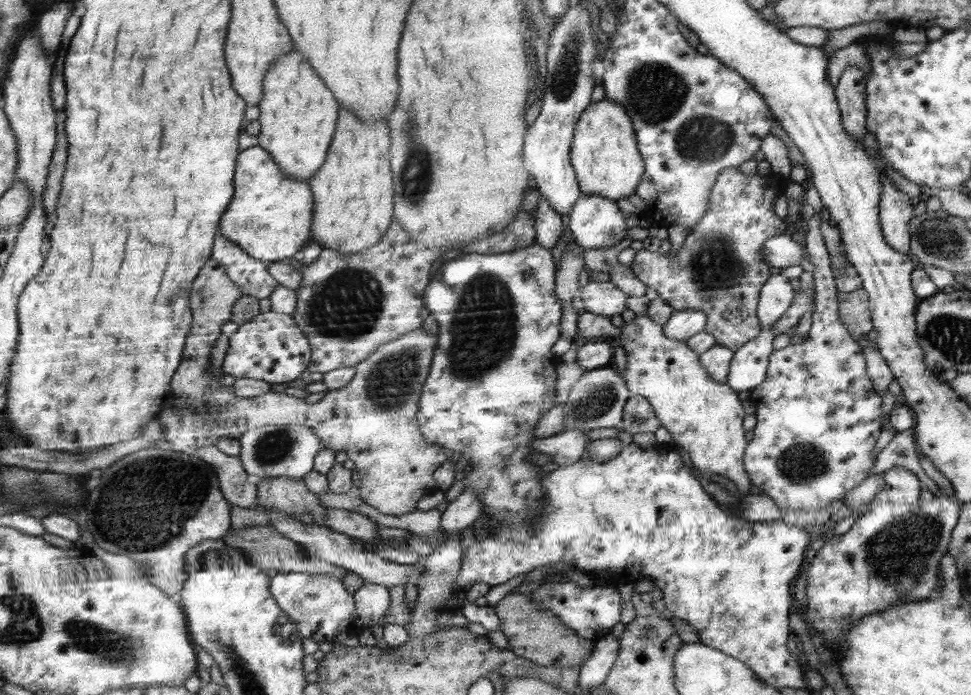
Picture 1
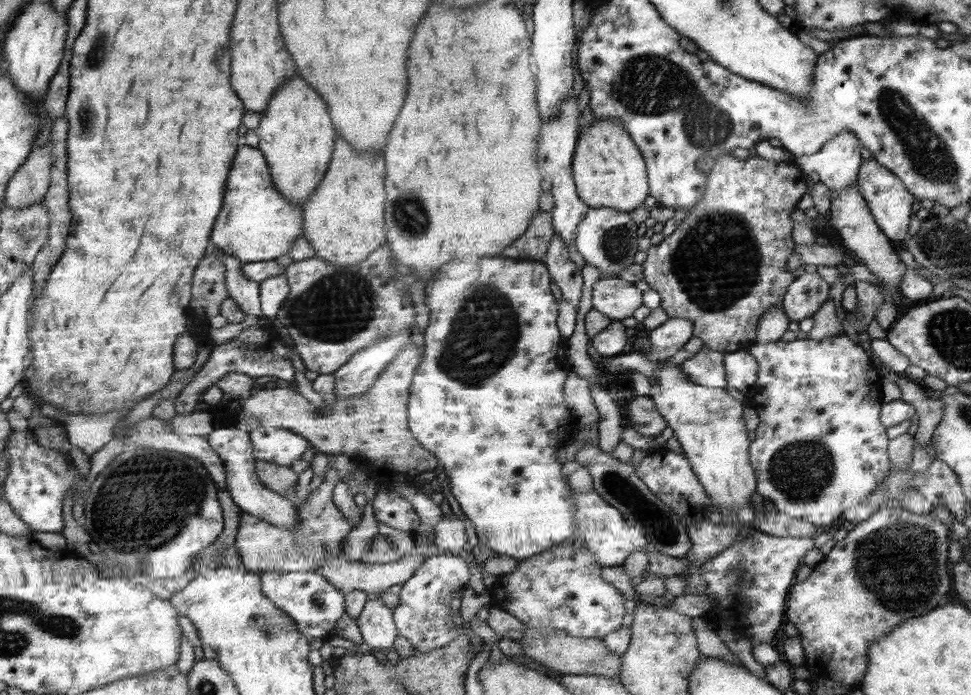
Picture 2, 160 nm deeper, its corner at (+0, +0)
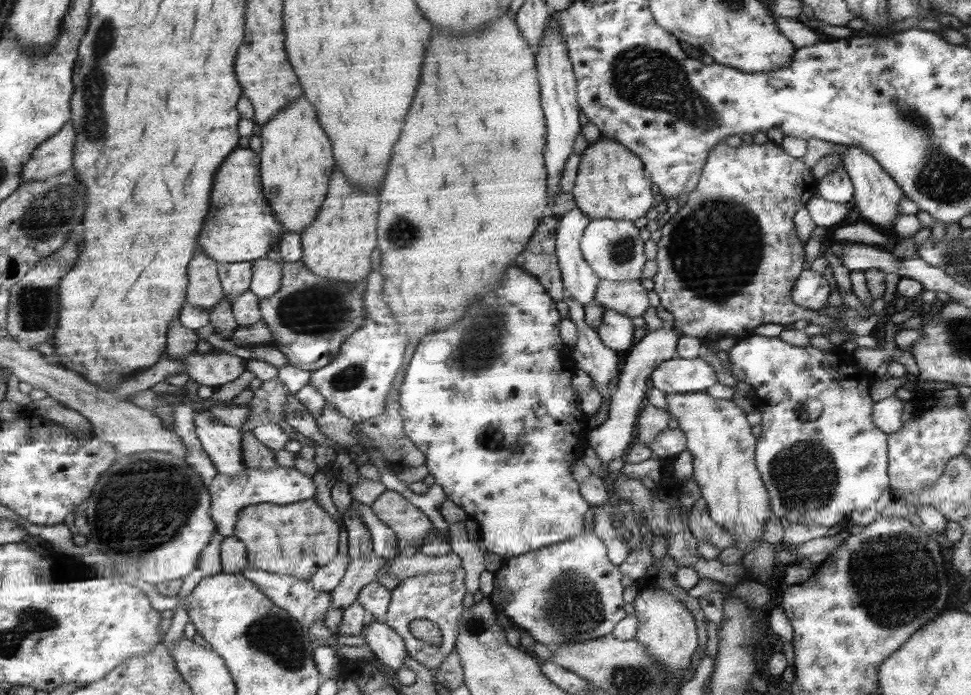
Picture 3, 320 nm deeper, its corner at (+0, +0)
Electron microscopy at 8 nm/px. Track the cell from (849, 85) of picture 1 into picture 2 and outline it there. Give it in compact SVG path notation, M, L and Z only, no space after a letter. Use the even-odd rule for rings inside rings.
M848 130L838 132L817 152L795 158L803 172L817 172L819 182L830 191L856 184L856 174L862 161L860 144Z

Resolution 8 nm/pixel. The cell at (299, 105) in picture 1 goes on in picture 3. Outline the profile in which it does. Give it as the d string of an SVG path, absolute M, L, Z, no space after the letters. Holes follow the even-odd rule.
M303 96L282 108L274 118L271 124L265 123L259 132L262 148L259 172L263 196L285 233L301 233L314 222L324 203L333 168L331 146L313 116L313 108Z

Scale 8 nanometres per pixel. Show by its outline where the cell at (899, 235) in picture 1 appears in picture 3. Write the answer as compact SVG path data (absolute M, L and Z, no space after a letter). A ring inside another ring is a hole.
M847 146L845 153L842 154L842 168L852 182L852 204L859 212L859 219L864 220L878 230L882 228L892 228L892 224L899 215L897 203L903 197L902 189L895 184L895 181L882 169L870 154L856 146Z

